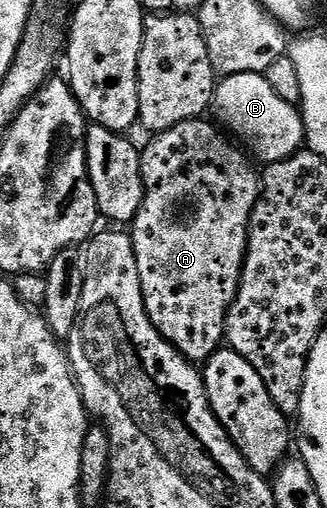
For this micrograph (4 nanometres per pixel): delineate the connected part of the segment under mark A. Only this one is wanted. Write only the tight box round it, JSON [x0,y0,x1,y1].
[131,118,261,362]

